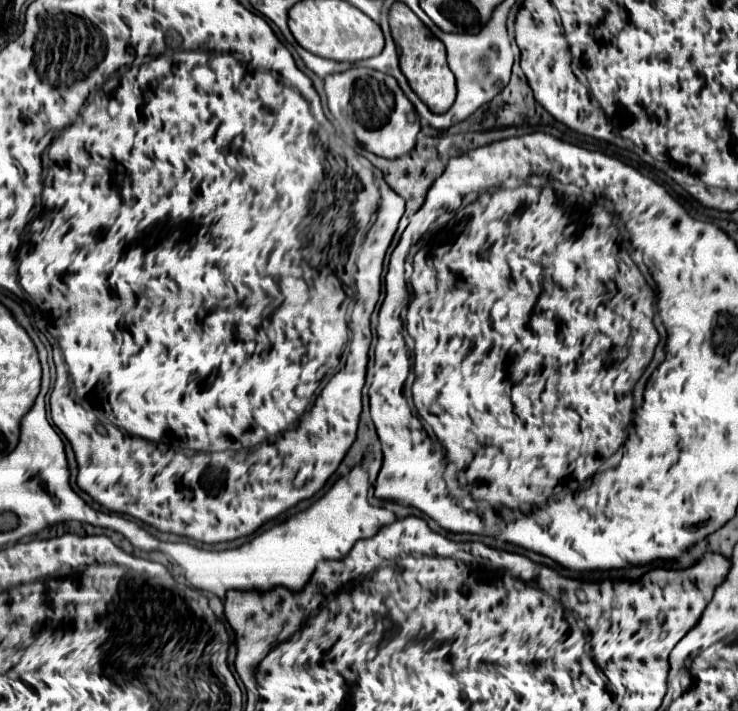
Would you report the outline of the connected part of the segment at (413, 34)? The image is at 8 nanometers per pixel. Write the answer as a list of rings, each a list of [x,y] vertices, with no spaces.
[[[400,1],[392,5],[388,19],[400,55],[400,69],[406,75],[412,91],[428,105],[432,113],[446,113],[456,99],[456,79],[446,63],[444,45],[430,31],[426,31],[424,23],[412,13],[412,9]]]

